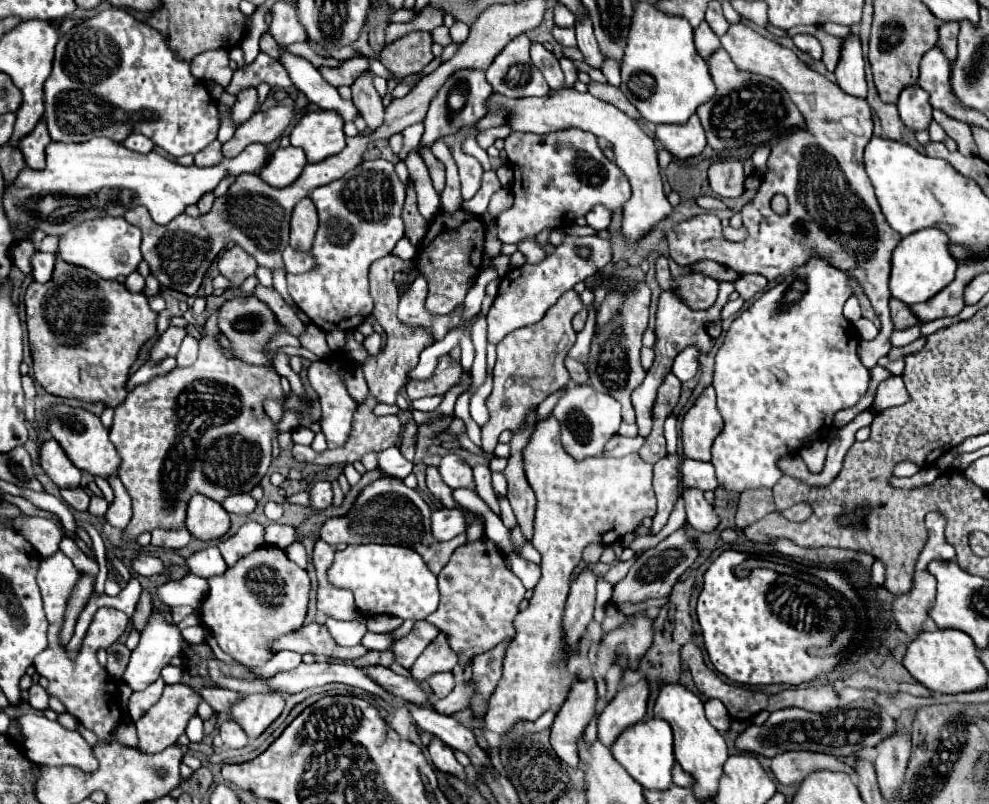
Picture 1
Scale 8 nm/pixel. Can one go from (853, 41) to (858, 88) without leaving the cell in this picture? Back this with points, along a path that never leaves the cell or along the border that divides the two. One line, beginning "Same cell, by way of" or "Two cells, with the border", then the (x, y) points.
Same cell, by way of (857, 65)

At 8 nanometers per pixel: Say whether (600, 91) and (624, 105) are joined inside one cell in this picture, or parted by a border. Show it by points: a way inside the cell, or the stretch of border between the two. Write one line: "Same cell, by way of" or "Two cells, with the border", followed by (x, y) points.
Same cell, by way of (612, 97)

